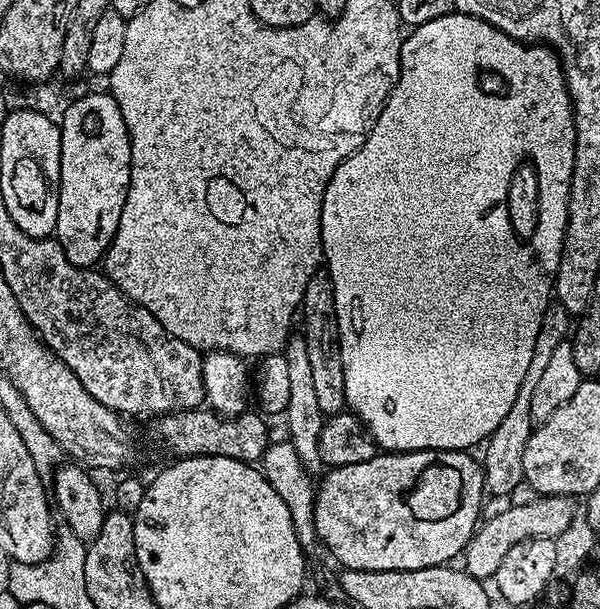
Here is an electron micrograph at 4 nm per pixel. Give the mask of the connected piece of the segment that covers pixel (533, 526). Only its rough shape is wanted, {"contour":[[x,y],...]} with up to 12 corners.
{"contour":[[536,496],[484,520],[463,567],[494,578],[507,552],[533,538],[560,538],[578,500]]}

